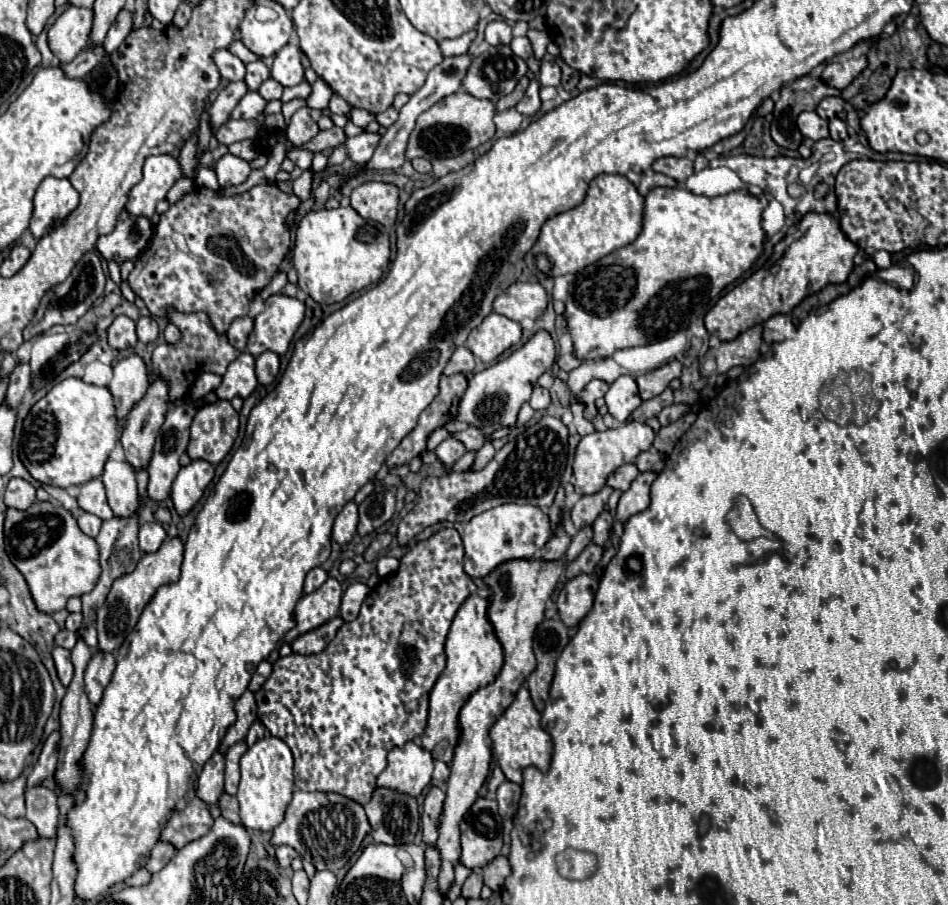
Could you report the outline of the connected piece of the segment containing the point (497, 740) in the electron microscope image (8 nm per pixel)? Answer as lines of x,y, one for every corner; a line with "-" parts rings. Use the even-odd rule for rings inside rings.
523,684
519,692
515,694
513,704
501,714
501,718
493,724
491,728
491,742
493,742
493,756
499,762
503,774
507,780
521,784
521,772
527,766
537,766
541,772
549,770
551,762
551,752
553,752
553,742
551,736
541,728
539,724
539,712
535,710
529,690

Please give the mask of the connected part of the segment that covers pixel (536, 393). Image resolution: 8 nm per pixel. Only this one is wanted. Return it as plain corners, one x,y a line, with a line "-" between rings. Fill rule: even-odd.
535,386
533,388
533,394
531,394
531,400
529,400
531,408
533,410
543,410
543,408
549,406
549,402
551,402
549,390
547,388
541,388
541,386

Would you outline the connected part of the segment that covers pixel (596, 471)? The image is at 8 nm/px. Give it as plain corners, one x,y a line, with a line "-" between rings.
627,422
625,426
619,428
607,428
603,432
591,432
583,436
577,444
575,450
575,460
573,460
573,486
579,496
583,494
595,494
605,486
605,480
611,472
615,472
619,466
629,464
635,460
639,452
645,452
651,448
655,438
655,432
651,426
643,422

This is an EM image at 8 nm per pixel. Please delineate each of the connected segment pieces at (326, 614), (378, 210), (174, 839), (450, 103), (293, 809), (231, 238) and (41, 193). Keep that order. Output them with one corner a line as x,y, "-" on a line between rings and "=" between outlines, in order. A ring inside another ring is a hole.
329,578
321,588
311,594
305,594
295,606
295,628
285,634
287,642
293,642
297,636
315,630
317,626
329,622
339,614
341,606
341,584
335,578
=
365,182
351,192
351,206
365,218
383,226
393,226
397,218
399,190
393,184
=
193,798
185,810
173,812
161,832
161,840
171,844
175,850
181,850
189,842
205,836
211,830
211,824
213,818
207,804
203,804
199,798
=
463,90
445,96
437,104
433,104
427,112
423,112
417,118
415,130
409,136
407,144
407,158
413,160
417,156
433,160
433,158
449,158
459,156
459,152
467,152
477,148
479,144
485,144
495,134
495,104
491,100
479,100
=
295,790
285,810
283,822
271,832
271,844
291,846
303,860
311,862
317,870
337,872
351,860
351,856
359,850
363,838
369,832
371,826
361,804
333,792
325,794
=
261,184
231,198
217,198
209,188
195,188
175,202
165,214
161,214
161,220
155,226
153,242
147,252
135,260
127,282
131,290
145,302
151,316
167,318
167,308
175,308
177,312
207,312
215,330
223,334
235,318
249,312
255,294
259,294
279,272
281,262
291,248
287,216
299,206
301,198
293,192
287,194
279,190
277,184
-
173,232
181,232
185,238
185,250
181,250
171,238
=
45,178
35,194
35,210
31,218
31,234
41,240
55,230
79,206
79,194
67,178

